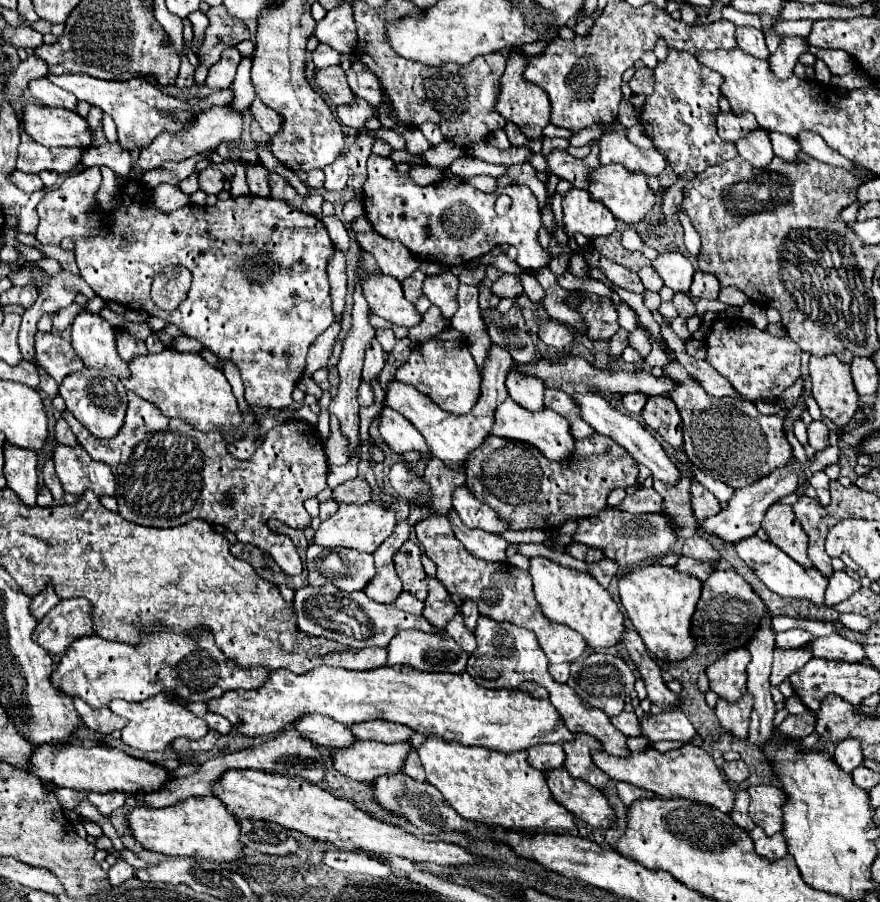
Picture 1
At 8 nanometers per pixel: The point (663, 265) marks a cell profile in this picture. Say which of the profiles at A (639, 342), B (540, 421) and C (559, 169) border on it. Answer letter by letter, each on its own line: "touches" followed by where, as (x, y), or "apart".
A: apart
B: apart
C: apart

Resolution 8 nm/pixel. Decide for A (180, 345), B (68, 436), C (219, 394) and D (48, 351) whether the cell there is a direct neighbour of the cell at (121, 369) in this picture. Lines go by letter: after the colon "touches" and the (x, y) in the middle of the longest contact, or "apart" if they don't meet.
A: apart
B: apart
C: touches (129, 371)
D: touches (77, 354)

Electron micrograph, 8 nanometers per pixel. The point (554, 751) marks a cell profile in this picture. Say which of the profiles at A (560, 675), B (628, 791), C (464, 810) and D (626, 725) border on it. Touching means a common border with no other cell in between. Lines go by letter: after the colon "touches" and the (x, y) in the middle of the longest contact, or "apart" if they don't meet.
A: apart
B: apart
C: touches (532, 765)
D: apart

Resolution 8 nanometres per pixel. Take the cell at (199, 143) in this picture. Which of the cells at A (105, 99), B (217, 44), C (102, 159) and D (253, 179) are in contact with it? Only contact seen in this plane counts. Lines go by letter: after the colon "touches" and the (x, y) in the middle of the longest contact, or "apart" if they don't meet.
A: touches (171, 132)
B: apart
C: touches (130, 169)
D: apart

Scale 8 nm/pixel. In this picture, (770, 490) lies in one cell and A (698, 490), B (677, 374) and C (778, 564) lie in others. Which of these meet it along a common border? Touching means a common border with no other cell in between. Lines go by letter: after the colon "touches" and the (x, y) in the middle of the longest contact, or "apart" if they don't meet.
A: touches (709, 516)
B: touches (766, 475)
C: touches (744, 537)

